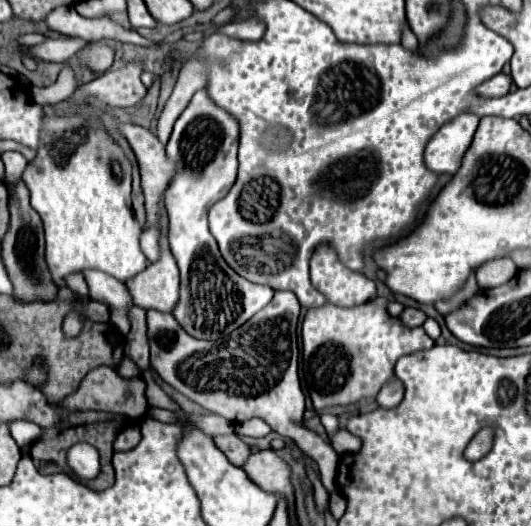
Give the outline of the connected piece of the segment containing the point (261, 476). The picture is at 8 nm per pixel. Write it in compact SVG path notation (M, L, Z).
M260 450L254 452L252 458L242 466L246 474L252 478L252 482L260 484L264 490L272 490L272 494L284 494L288 498L288 504L294 502L294 488L290 482L292 470L290 466L278 456L276 450Z

